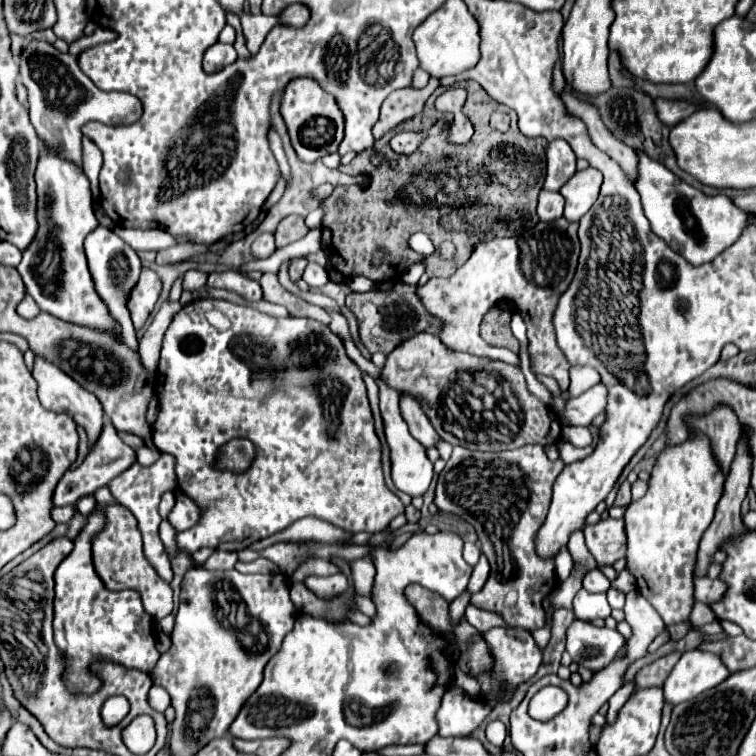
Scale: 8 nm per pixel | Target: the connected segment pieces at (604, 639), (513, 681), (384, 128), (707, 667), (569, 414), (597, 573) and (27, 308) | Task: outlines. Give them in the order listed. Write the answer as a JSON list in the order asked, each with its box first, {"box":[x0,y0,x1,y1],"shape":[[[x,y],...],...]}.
[{"box":[567,620,623,672],"shape":[[[575,620],[567,630],[567,652],[571,654],[573,662],[587,666],[593,672],[605,668],[623,644],[623,636],[607,626],[597,628],[593,624]]]},{"box":[483,628,543,686],"shape":[[[491,628],[483,634],[495,658],[495,674],[511,686],[519,686],[533,678],[541,666],[543,650],[535,644],[525,628]]]},{"box":[372,78,439,140],"shape":[[[429,78],[429,84],[421,90],[413,88],[403,88],[387,96],[380,110],[379,120],[373,127],[372,134],[375,140],[381,138],[395,124],[419,114],[423,110],[425,100],[433,94],[433,90],[439,86],[437,78]]]},{"box":[663,650,731,706],"shape":[[[689,650],[681,656],[663,684],[665,700],[673,706],[691,700],[701,692],[721,684],[729,674],[731,672],[727,670],[727,666],[723,666],[719,654]]]},{"box":[561,384,607,426],"shape":[[[595,384],[585,394],[565,404],[561,420],[567,426],[589,426],[591,420],[603,412],[605,404],[607,404],[607,388],[603,384]]]},{"box":[583,568,611,592],"shape":[[[593,568],[585,574],[583,578],[583,588],[589,590],[589,592],[607,592],[611,586],[609,578],[599,570],[599,568]]]},{"box":[17,294,40,319],"shape":[[[29,294],[25,296],[25,300],[22,300],[17,307],[17,313],[26,319],[33,319],[40,313],[40,308]]]}]

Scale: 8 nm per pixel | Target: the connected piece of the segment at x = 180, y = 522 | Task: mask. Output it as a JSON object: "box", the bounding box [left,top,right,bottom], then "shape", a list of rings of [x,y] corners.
{"box":[169,488,199,532],"shape":[[[179,488],[175,490],[175,506],[169,514],[169,522],[179,532],[199,522],[199,506],[195,506],[195,502],[191,502],[191,498],[187,498]]]}

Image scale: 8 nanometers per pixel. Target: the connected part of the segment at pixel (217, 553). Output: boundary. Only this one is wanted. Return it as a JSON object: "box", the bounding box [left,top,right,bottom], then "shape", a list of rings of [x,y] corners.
{"box":[202,550,238,570],"shape":[[[215,550],[207,561],[202,565],[207,570],[230,570],[238,561],[236,552]]]}

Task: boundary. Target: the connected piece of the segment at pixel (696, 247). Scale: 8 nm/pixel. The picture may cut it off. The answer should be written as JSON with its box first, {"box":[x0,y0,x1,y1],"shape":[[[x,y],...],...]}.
{"box":[635,152,755,266],"shape":[[[643,152],[637,154],[639,182],[635,186],[641,196],[641,204],[651,224],[651,230],[693,266],[711,262],[717,254],[729,248],[739,238],[739,234],[743,234],[743,230],[753,222],[755,216],[749,210],[735,206],[727,196],[705,196],[703,192],[679,180],[661,162],[647,158]]]}

